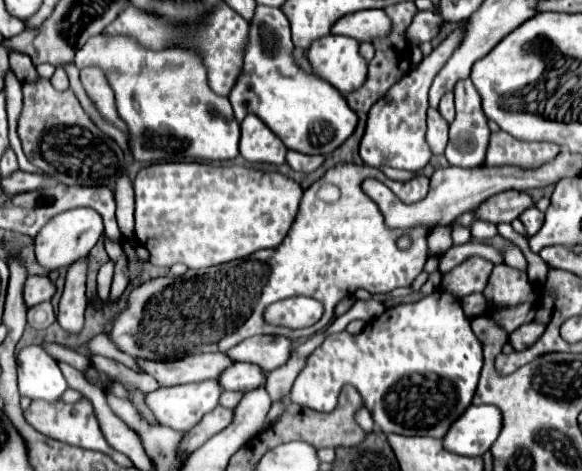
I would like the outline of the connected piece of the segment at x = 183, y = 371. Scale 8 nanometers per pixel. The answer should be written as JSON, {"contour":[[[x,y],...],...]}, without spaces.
{"contour":[[[213,353],[213,355],[189,355],[179,361],[137,361],[141,369],[153,375],[161,385],[181,385],[181,383],[197,383],[205,379],[217,379],[221,373],[233,365],[235,361],[229,359],[227,353]]]}

